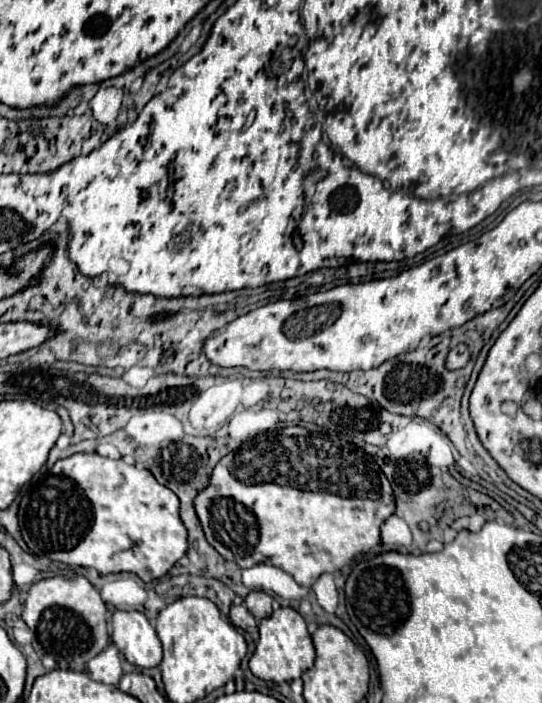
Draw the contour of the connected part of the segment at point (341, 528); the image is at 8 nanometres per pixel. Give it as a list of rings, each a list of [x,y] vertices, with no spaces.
[[[286,427],[286,429],[280,429],[280,431],[268,431],[268,433],[256,435],[254,439],[244,441],[238,451],[228,453],[214,467],[208,487],[196,495],[194,509],[196,509],[196,515],[198,515],[200,523],[202,523],[202,529],[204,529],[204,535],[208,539],[208,543],[224,559],[236,561],[242,569],[252,567],[256,563],[266,563],[266,565],[278,567],[278,569],[286,571],[288,575],[292,575],[292,579],[298,585],[310,587],[310,585],[314,585],[314,581],[322,573],[340,571],[342,567],[350,565],[360,553],[368,553],[370,549],[374,549],[376,545],[380,545],[380,527],[394,513],[396,501],[394,501],[394,493],[392,493],[392,487],[390,487],[390,481],[386,479],[386,475],[382,473],[382,469],[376,465],[374,457],[368,455],[362,447],[358,447],[358,445],[354,445],[350,441],[342,441],[342,437],[338,437],[336,433],[334,435],[328,435],[326,431],[310,431],[306,427]]]

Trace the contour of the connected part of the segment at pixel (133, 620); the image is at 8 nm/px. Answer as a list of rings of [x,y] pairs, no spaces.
[[[114,611],[112,643],[136,667],[156,667],[162,661],[160,639],[140,611]]]

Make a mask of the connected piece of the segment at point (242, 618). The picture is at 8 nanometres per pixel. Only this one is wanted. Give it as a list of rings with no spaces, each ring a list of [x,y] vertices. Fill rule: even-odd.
[[[232,605],[230,607],[230,621],[244,629],[254,641],[258,641],[258,621],[254,619],[254,615],[244,607],[244,605]]]

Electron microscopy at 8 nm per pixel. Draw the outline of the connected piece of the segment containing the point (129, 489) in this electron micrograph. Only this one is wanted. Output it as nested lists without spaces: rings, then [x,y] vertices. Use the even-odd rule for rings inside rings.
[[[76,453],[76,455],[70,455],[66,459],[56,461],[56,465],[44,475],[44,479],[40,483],[30,485],[30,487],[26,487],[26,491],[22,491],[18,517],[20,517],[22,537],[28,543],[28,547],[32,549],[34,555],[44,555],[50,561],[58,561],[58,563],[64,563],[64,565],[70,565],[70,567],[92,567],[92,569],[98,569],[100,575],[128,571],[128,573],[136,573],[140,579],[144,579],[144,583],[150,583],[154,579],[164,577],[174,567],[174,563],[186,555],[188,533],[186,533],[186,527],[182,525],[182,519],[178,517],[178,509],[180,509],[178,497],[170,489],[160,485],[150,471],[140,469],[136,465],[128,465],[122,459],[114,461],[114,459],[108,459],[108,457],[100,457],[98,453]]]

